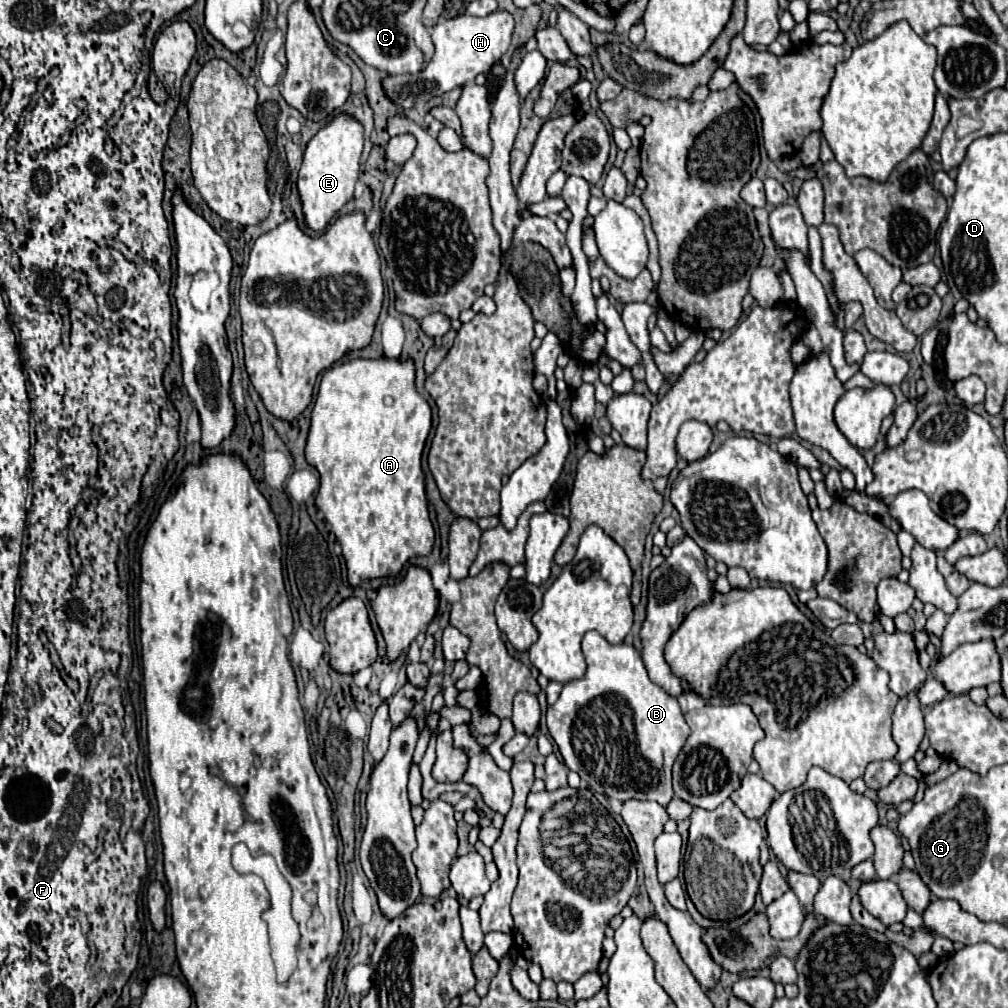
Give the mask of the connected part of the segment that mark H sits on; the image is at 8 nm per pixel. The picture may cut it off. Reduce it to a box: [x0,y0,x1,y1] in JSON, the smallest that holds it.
[383,10,515,108]

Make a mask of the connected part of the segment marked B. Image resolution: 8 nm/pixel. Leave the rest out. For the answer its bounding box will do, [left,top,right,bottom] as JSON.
[547,630,691,806]

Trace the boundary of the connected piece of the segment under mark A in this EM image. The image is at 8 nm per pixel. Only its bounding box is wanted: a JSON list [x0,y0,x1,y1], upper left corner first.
[305,358,435,586]

